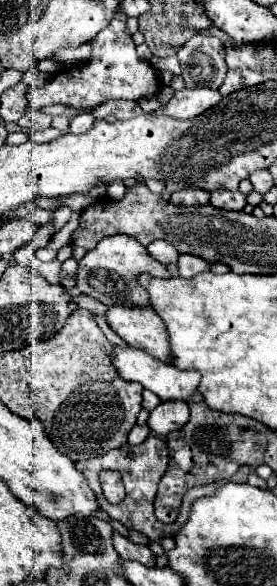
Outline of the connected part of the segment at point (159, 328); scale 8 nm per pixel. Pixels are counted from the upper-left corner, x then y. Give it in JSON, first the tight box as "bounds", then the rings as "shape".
{"bounds":[106,305,170,361],"shape":[[[112,305],[106,311],[106,323],[132,347],[154,355],[160,361],[170,361],[170,343],[162,319],[152,307]]]}

